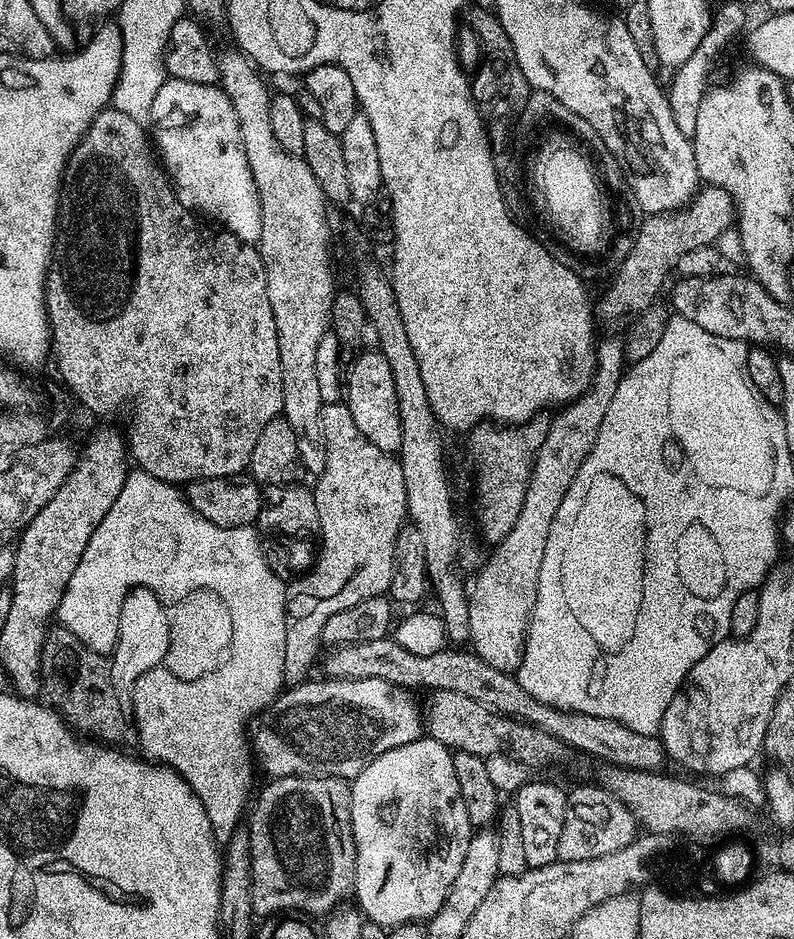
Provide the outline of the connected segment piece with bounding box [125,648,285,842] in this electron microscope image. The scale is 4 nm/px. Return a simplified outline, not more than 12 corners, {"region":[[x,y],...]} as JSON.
{"region":[[228,648],[180,684],[125,693],[144,753],[175,769],[226,842],[246,728],[283,687],[285,651]]}

